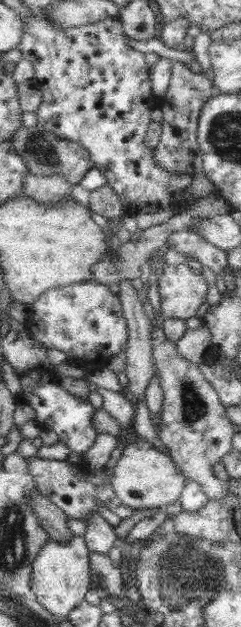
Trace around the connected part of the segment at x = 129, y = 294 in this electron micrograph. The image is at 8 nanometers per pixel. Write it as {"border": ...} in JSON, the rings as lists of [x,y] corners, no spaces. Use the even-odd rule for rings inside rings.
{"border":[[[123,278],[118,283],[119,296],[122,301],[122,308],[126,321],[128,322],[129,339],[128,346],[126,347],[126,370],[125,375],[129,380],[129,386],[126,388],[129,390],[130,398],[135,402],[136,399],[145,397],[146,390],[152,384],[156,376],[156,369],[154,364],[154,348],[152,346],[152,326],[151,320],[145,316],[143,312],[142,300],[139,300],[135,288],[131,285],[131,278]]]}

